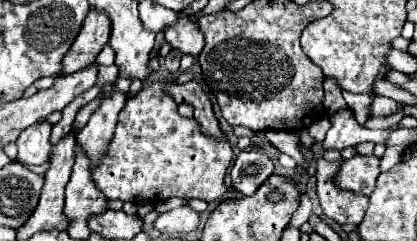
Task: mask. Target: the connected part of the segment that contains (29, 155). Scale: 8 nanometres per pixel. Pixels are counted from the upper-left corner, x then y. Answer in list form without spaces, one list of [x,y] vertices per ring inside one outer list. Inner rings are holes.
[[[37,122],[33,126],[29,126],[27,130],[23,130],[17,138],[17,162],[21,164],[43,164],[49,160],[51,154],[51,142],[49,142],[49,134],[51,134],[51,124],[47,122]]]

